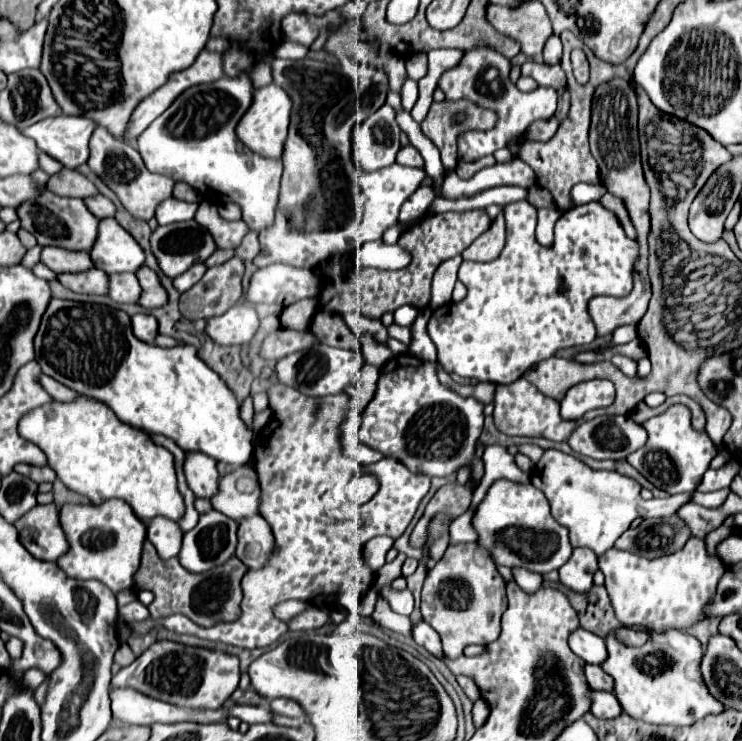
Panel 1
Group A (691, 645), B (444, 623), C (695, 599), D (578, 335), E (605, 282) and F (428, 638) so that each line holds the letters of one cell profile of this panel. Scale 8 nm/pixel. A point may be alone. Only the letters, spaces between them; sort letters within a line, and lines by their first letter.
A
B
C
D E
F

